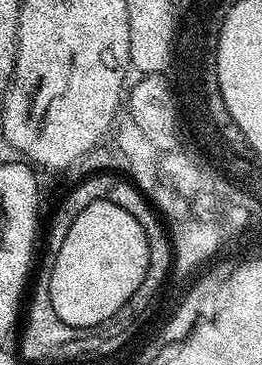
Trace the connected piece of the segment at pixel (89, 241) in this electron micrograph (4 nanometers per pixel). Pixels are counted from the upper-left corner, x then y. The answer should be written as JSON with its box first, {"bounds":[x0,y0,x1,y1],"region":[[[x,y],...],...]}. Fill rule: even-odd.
{"bounds":[51,198,148,328],"region":[[[108,198],[96,199],[75,217],[67,237],[63,237],[63,249],[55,255],[55,265],[51,271],[51,305],[64,323],[75,328],[97,327],[107,321],[128,298],[139,288],[148,267],[147,237],[136,214],[117,203],[109,203]]]}

